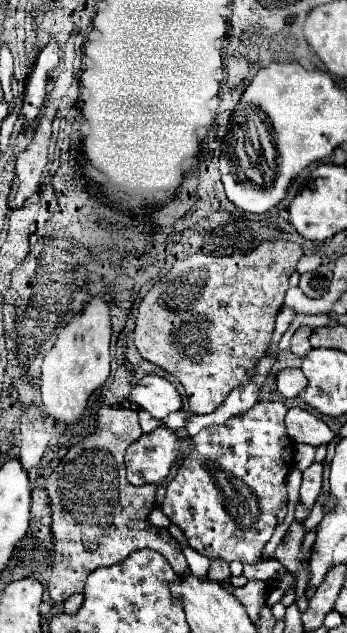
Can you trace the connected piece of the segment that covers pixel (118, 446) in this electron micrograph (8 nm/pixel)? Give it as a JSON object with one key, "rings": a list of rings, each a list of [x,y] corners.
{"rings":[[[101,406],[97,412],[97,430],[83,442],[73,444],[59,466],[49,474],[45,488],[51,500],[55,562],[47,590],[53,602],[61,604],[73,592],[83,592],[85,580],[95,568],[119,564],[135,550],[157,550],[177,574],[185,574],[189,568],[179,544],[165,530],[151,526],[147,520],[155,504],[155,488],[151,484],[133,486],[125,478],[125,450],[139,440],[141,434],[137,410]]]}

